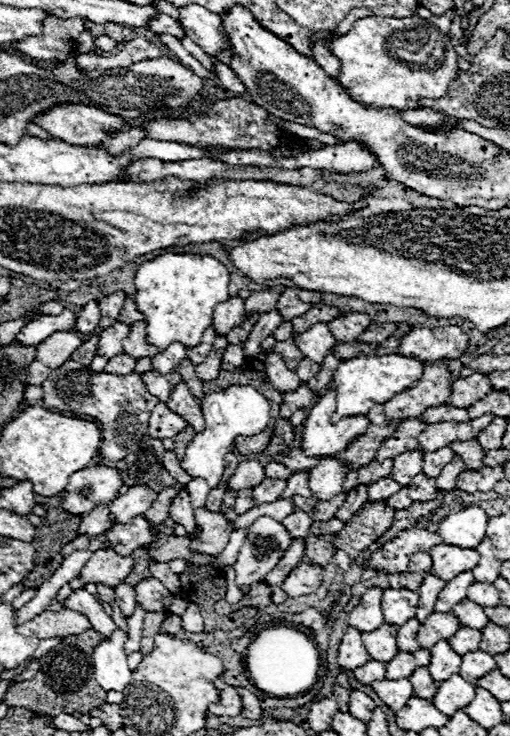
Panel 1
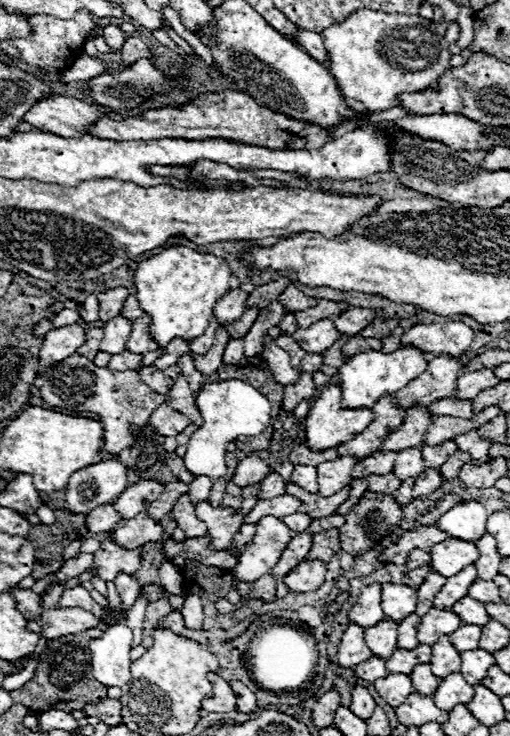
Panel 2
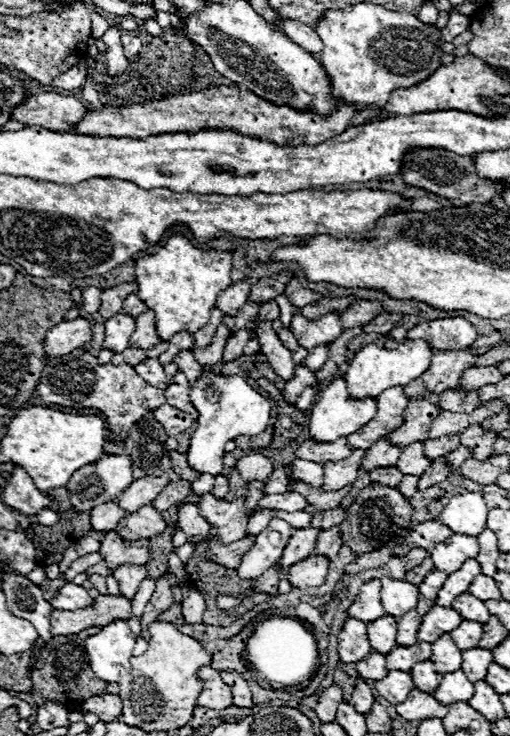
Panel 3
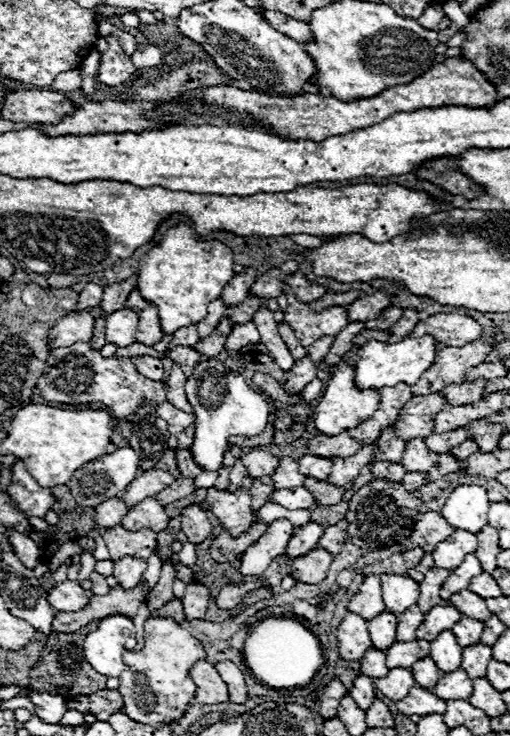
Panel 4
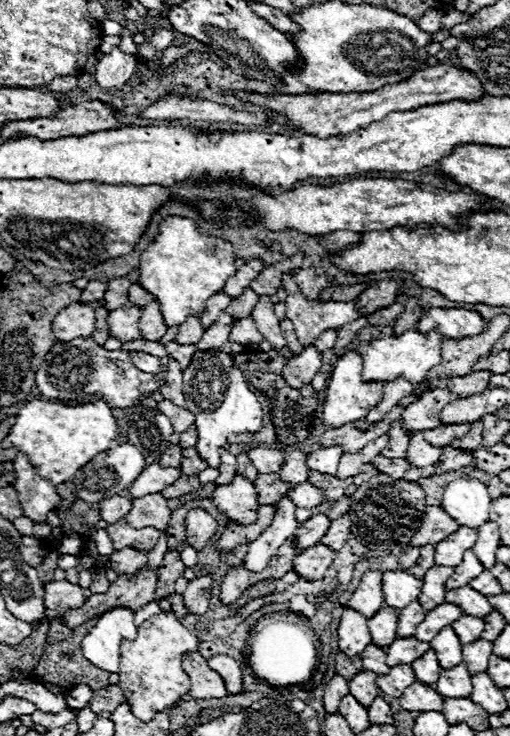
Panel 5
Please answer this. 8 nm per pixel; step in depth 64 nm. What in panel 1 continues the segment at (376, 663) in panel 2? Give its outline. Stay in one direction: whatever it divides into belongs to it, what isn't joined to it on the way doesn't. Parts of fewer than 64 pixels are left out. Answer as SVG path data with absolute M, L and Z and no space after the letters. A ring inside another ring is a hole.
M370 660L368 664L352 670L354 678L362 684L370 684L374 680L384 680L386 678L386 664L378 662L378 660Z

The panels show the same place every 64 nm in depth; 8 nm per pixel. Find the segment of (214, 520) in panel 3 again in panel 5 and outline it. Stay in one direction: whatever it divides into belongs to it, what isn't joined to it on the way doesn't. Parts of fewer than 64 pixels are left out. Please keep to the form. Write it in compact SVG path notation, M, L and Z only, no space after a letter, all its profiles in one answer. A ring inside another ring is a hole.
M240 474L230 484L218 486L212 498L218 508L236 524L250 524L258 516L260 504L256 488L248 478Z

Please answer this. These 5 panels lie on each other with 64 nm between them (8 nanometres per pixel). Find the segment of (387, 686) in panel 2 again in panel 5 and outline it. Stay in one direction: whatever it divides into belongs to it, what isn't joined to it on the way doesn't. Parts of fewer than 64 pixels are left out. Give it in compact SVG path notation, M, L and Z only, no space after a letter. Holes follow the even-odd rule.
M398 664L396 668L390 668L388 674L378 676L376 680L380 692L394 696L394 698L398 698L400 692L404 692L404 688L408 688L408 684L412 682L416 682L416 676L410 664Z

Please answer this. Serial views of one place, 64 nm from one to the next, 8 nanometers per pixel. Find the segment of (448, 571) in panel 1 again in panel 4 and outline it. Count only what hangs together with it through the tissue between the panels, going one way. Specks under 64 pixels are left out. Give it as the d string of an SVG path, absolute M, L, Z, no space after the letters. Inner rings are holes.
M456 530L448 540L436 544L432 556L438 568L458 568L468 552L476 552L476 534L468 530Z

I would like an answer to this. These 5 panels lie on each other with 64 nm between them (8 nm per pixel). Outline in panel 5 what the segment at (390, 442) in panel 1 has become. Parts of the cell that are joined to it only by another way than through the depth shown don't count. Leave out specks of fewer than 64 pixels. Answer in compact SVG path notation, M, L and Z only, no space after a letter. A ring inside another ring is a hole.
M436 388L426 392L418 402L410 404L402 412L402 424L404 428L416 432L416 430L428 430L436 428L440 424L440 410L454 400L454 394L448 388Z

